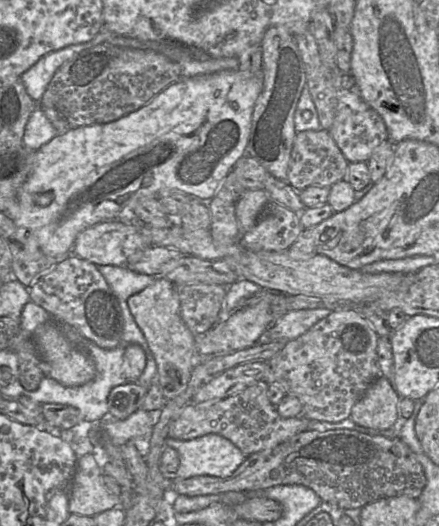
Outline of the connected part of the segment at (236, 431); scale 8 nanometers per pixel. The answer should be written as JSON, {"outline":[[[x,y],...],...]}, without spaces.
{"outline":[[[264,380],[245,390],[220,400],[209,400],[198,404],[189,403],[175,419],[168,431],[168,437],[177,440],[191,440],[210,433],[220,434],[238,447],[246,457],[272,449],[296,434],[307,431],[310,419],[303,415],[283,418],[276,406],[268,399],[269,384]]]}

